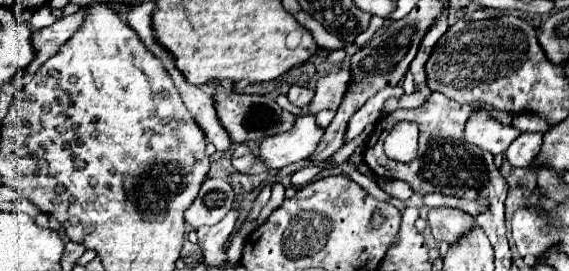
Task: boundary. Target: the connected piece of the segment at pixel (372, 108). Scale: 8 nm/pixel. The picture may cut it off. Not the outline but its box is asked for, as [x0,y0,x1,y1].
[344,85,404,141]

